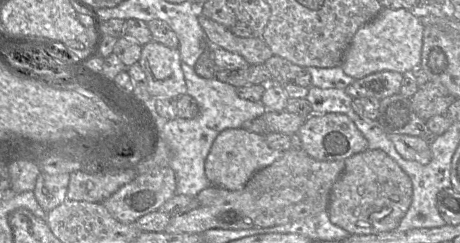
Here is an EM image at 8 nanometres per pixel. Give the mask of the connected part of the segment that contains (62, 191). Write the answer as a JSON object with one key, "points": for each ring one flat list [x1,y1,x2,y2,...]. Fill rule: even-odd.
{"points":[[40,172,36,180,34,195,39,205,48,213,67,199,70,174,50,175]]}

